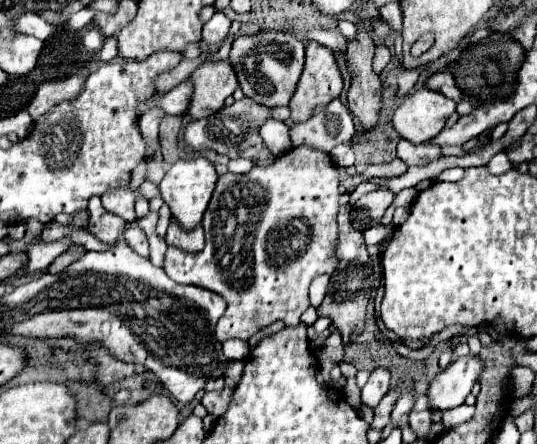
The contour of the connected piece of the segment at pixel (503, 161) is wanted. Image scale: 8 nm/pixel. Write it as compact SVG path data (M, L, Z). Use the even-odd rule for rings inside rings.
M498 152L498 154L486 164L486 168L488 168L488 172L492 172L492 174L504 174L504 172L512 170L514 164L510 162L510 158L508 158L504 152Z

